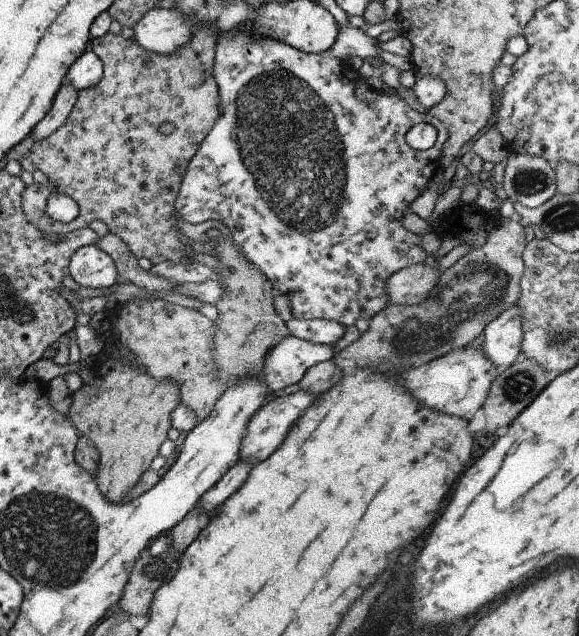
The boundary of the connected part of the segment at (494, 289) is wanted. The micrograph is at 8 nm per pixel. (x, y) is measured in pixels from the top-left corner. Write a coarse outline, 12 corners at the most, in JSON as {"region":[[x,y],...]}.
{"region":[[493,222],[424,302],[386,305],[330,362],[418,368],[518,300],[525,234]]}

